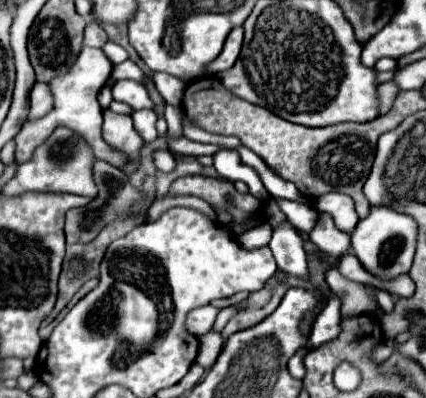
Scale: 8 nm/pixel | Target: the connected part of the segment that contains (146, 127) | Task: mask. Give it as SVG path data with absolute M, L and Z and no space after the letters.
M136 110L132 114L134 118L134 126L140 132L140 136L144 138L144 142L154 142L158 138L156 134L156 114L152 110Z

